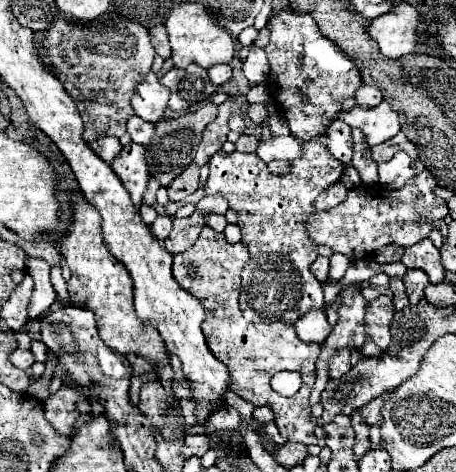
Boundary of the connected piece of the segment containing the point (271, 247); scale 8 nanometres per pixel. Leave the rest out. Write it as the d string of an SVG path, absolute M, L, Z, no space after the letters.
M318 135L314 141L308 141L302 157L292 161L288 175L272 175L256 153L218 151L210 159L206 185L200 185L194 193L194 203L206 195L220 195L238 213L242 243L250 251L240 293L240 309L248 323L296 323L308 311L324 305L322 283L310 273L310 265L318 257L318 245L306 229L306 219L316 213L314 199L338 183L344 171L344 165L328 151L326 139L326 135Z

